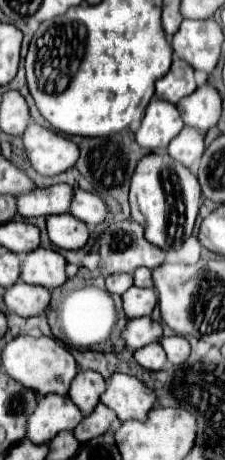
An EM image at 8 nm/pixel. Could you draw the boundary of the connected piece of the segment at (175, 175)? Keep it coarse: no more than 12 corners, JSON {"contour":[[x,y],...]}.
{"contour":[[167,153],[131,179],[131,219],[163,251],[191,237],[197,177]]}

